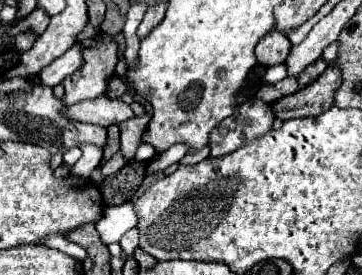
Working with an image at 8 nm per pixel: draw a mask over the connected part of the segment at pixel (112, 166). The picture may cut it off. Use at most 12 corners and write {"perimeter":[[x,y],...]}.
{"perimeter":[[121,152],[102,167],[103,180],[117,173],[127,161]]}

